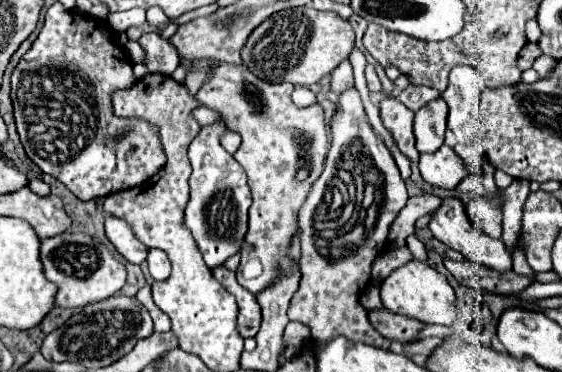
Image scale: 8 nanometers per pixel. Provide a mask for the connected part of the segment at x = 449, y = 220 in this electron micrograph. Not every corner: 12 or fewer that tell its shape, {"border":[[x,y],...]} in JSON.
{"border":[[446,198],[432,214],[436,240],[476,266],[512,270],[502,240],[476,232],[464,204]]}

